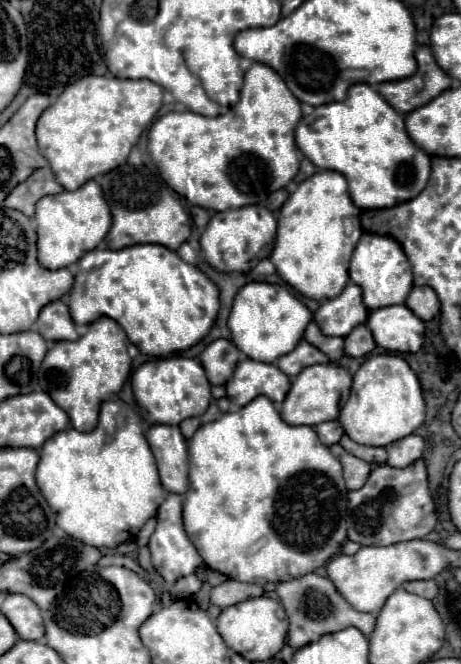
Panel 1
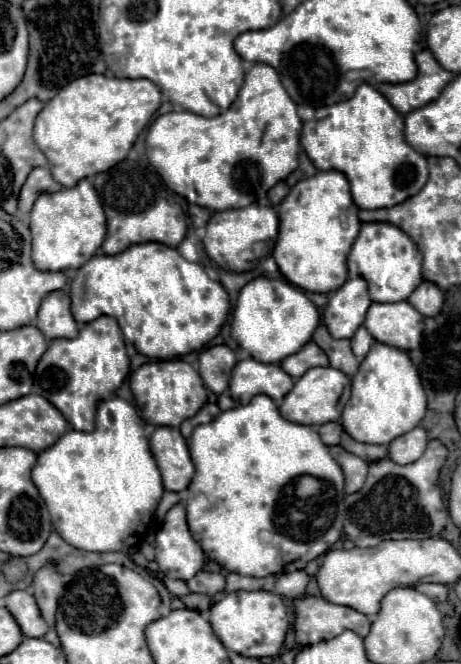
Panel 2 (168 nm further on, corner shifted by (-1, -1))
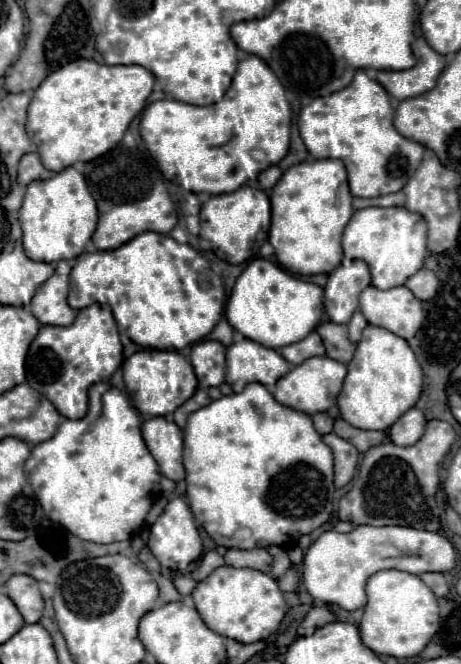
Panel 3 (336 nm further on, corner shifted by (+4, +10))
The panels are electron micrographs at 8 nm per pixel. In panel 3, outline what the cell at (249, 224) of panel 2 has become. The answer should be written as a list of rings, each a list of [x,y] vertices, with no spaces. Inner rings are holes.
[[[241,187],[237,193],[223,193],[211,197],[203,207],[201,207],[201,239],[211,241],[219,251],[225,253],[227,261],[233,265],[245,263],[253,257],[253,247],[257,241],[259,231],[265,231],[269,227],[271,219],[271,203],[265,191],[261,189],[251,189],[251,187]]]

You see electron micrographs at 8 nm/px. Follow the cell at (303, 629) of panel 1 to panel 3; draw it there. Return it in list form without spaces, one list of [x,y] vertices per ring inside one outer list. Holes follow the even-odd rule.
[[[313,605],[309,609],[309,613],[305,615],[303,623],[299,625],[299,631],[303,627],[303,633],[299,635],[313,635],[315,629],[327,625],[327,623],[333,623],[335,621],[335,613],[329,609],[329,605]]]

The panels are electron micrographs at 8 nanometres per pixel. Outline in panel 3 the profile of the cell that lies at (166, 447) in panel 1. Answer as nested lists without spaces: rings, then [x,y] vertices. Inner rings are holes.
[[[151,417],[143,423],[143,439],[155,457],[161,475],[171,481],[185,477],[183,469],[183,433],[171,417]]]

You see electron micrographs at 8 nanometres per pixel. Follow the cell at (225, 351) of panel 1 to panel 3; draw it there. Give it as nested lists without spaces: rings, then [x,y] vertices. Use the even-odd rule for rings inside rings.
[[[203,339],[193,345],[191,365],[197,373],[199,385],[217,387],[225,379],[225,347],[219,341]]]

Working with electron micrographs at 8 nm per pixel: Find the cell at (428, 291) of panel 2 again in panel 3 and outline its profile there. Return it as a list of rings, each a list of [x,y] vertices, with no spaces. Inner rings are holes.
[[[421,269],[421,271],[417,271],[413,277],[409,277],[409,279],[405,281],[405,287],[407,287],[417,299],[429,301],[429,299],[433,299],[435,293],[437,293],[439,281],[437,281],[437,277],[435,277],[433,271]]]

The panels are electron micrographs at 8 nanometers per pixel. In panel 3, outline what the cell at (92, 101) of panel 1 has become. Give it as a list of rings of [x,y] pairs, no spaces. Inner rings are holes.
[[[77,59],[53,71],[35,91],[27,111],[27,135],[37,145],[37,153],[47,169],[59,173],[77,161],[93,161],[111,151],[123,139],[129,123],[143,111],[153,91],[155,77],[141,65],[99,65],[93,59]]]

